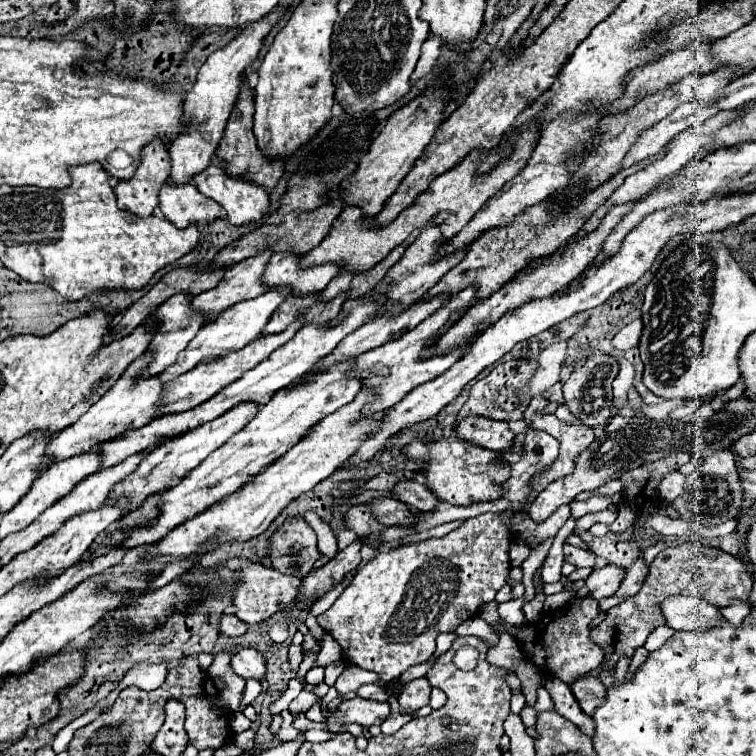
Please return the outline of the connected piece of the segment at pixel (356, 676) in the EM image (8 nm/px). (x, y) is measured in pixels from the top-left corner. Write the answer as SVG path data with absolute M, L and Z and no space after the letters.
M348 665L344 671L342 671L342 675L336 679L336 691L340 693L340 695L346 695L346 693L350 693L350 691L356 691L358 687L362 687L362 685L366 685L366 683L376 683L378 681L378 675L376 673L372 673L372 671L364 671L364 669L360 669L360 667L356 667L356 665Z

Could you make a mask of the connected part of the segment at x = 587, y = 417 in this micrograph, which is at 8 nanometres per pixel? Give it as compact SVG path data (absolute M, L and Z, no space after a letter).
M592 353L586 363L570 375L570 379L564 383L564 403L570 409L572 415L576 415L584 425L596 429L606 427L610 421L610 409L612 409L612 381L618 373L618 363L610 355Z

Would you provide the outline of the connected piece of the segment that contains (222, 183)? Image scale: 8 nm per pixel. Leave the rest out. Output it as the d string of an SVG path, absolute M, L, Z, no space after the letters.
M214 161L204 173L198 173L198 177L194 177L194 185L198 187L198 191L210 199L214 199L216 203L220 203L228 215L228 221L232 225L248 225L248 223L256 223L262 217L268 215L270 211L270 197L268 193L260 187L260 185L250 185L244 179L234 179L228 177L226 171L222 169L222 165L218 161Z

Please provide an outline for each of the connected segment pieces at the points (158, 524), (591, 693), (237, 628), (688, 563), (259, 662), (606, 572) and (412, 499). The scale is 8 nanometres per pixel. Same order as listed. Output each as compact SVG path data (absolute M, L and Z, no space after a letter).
M342 361L330 367L326 373L318 373L314 381L306 381L306 385L298 385L298 389L282 389L282 393L276 393L270 403L260 407L258 415L240 433L236 433L234 437L230 437L230 441L226 441L222 447L210 453L196 469L192 469L180 481L180 485L162 493L158 501L160 513L152 523L120 527L116 521L110 527L106 527L98 539L94 539L94 543L90 545L90 555L84 555L84 557L96 559L98 555L106 555L114 547L130 549L138 545L158 543L184 521L200 515L202 511L218 503L222 497L238 491L262 469L266 469L272 461L276 461L288 449L292 449L310 427L314 427L318 421L322 421L326 415L334 413L342 405L348 405L358 395L358 391L362 389L362 383L354 377L346 379L348 367L350 367L350 361Z
M586 675L582 679L578 679L576 683L570 685L574 697L578 699L580 703L580 709L592 717L594 711L604 703L606 699L606 689L602 685L602 681L598 677L592 677L592 675Z
M222 615L220 631L228 637L240 637L248 631L248 625L244 621L240 621L236 615Z
M698 541L684 543L678 547L664 549L650 565L646 583L642 589L626 599L624 603L610 609L604 621L590 631L590 639L604 649L602 669L614 671L620 657L632 657L638 647L646 643L646 637L666 619L662 615L662 601L672 595L696 595L710 601L716 607L726 607L732 599L750 603L750 591L754 585L754 575L748 571L746 563L730 553L724 553L718 547L706 547Z
M242 649L232 657L232 667L236 675L244 679L262 681L266 673L266 659L256 649Z
M618 565L598 567L586 579L586 587L588 587L590 595L594 595L596 601L600 601L604 597L612 597L618 591L624 575L626 575L624 567L618 567Z
M402 481L396 485L394 493L408 505L418 507L420 511L434 511L438 505L438 497L422 483L416 481Z

